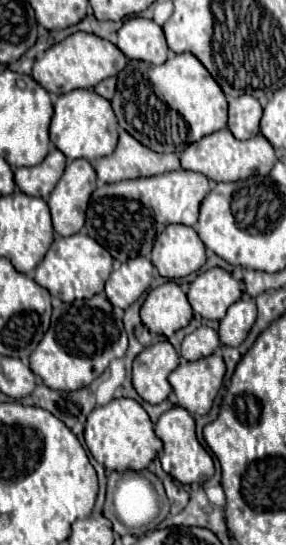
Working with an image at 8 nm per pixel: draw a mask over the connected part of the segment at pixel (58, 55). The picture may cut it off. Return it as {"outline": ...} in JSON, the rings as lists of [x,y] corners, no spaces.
{"outline":[[[72,33],[64,41],[52,45],[42,59],[34,63],[32,77],[48,91],[48,93],[68,93],[72,89],[94,89],[102,79],[118,75],[126,67],[126,57],[118,47],[110,41],[104,41],[92,33]]]}

